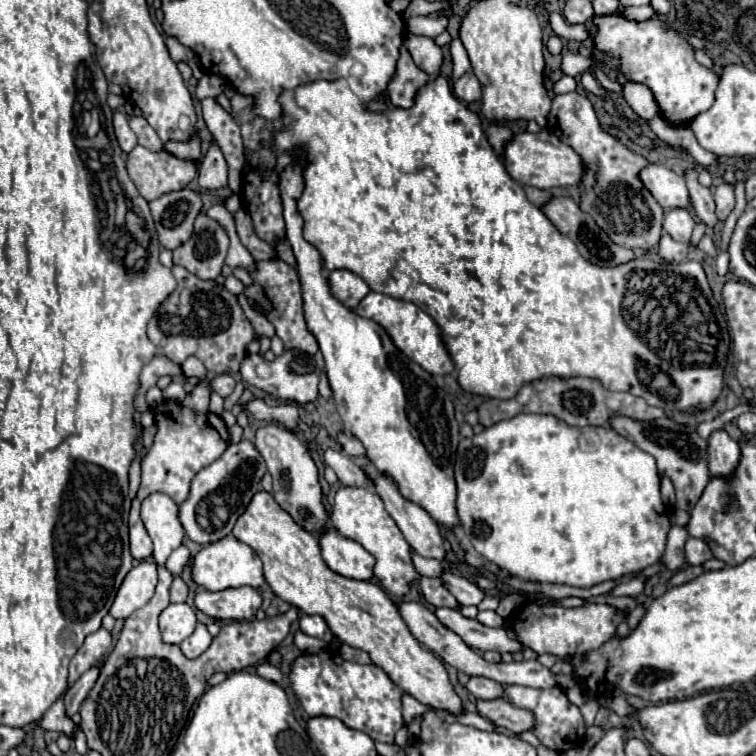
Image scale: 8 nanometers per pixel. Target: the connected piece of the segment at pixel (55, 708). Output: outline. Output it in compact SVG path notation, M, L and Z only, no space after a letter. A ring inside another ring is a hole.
M55 701L51 705L51 709L43 715L43 719L37 723L43 731L61 731L65 735L71 737L73 729L75 729L75 723L71 717L67 717L65 713L65 703L63 701Z

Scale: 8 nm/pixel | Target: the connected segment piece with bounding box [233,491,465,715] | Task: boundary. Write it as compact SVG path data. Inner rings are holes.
M265 491L257 493L245 515L237 519L233 533L239 541L257 551L263 561L265 581L277 597L307 615L321 615L341 643L367 651L371 661L385 669L403 693L409 693L435 711L449 715L465 713L461 697L455 693L443 661L411 635L391 597L371 581L347 579L331 571L321 559L319 541L299 527L291 515L277 505L273 495Z

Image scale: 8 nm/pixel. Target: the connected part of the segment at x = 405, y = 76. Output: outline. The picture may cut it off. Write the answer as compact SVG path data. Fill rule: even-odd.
M401 47L401 57L397 61L397 73L391 79L389 89L387 89L387 93L391 97L391 103L395 107L401 107L401 109L413 107L417 91L421 87L425 87L427 81L429 81L429 75L425 71L421 71L413 63L411 55L407 53L407 49Z

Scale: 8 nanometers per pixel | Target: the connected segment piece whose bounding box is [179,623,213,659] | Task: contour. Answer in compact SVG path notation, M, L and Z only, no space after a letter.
M197 623L197 629L193 631L193 635L189 635L179 647L181 647L181 651L183 651L185 657L195 659L195 657L199 657L203 651L207 651L207 647L211 645L211 639L213 639L213 637L209 635L207 627L205 627L203 623Z

